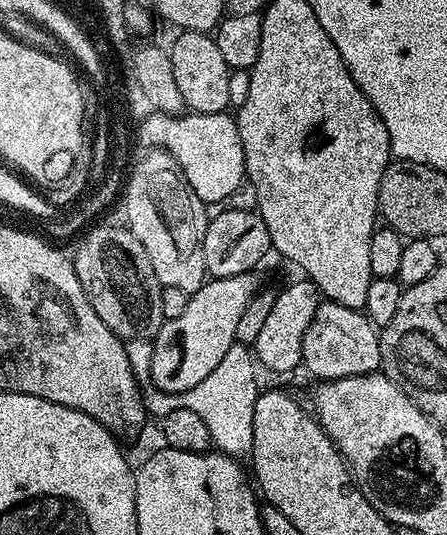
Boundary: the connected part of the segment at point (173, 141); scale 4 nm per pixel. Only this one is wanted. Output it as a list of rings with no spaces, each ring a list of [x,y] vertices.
[[[153,111],[141,119],[136,134],[144,147],[164,149],[178,160],[191,190],[205,205],[227,201],[245,181],[247,170],[241,134],[235,119],[227,113],[175,115]]]

